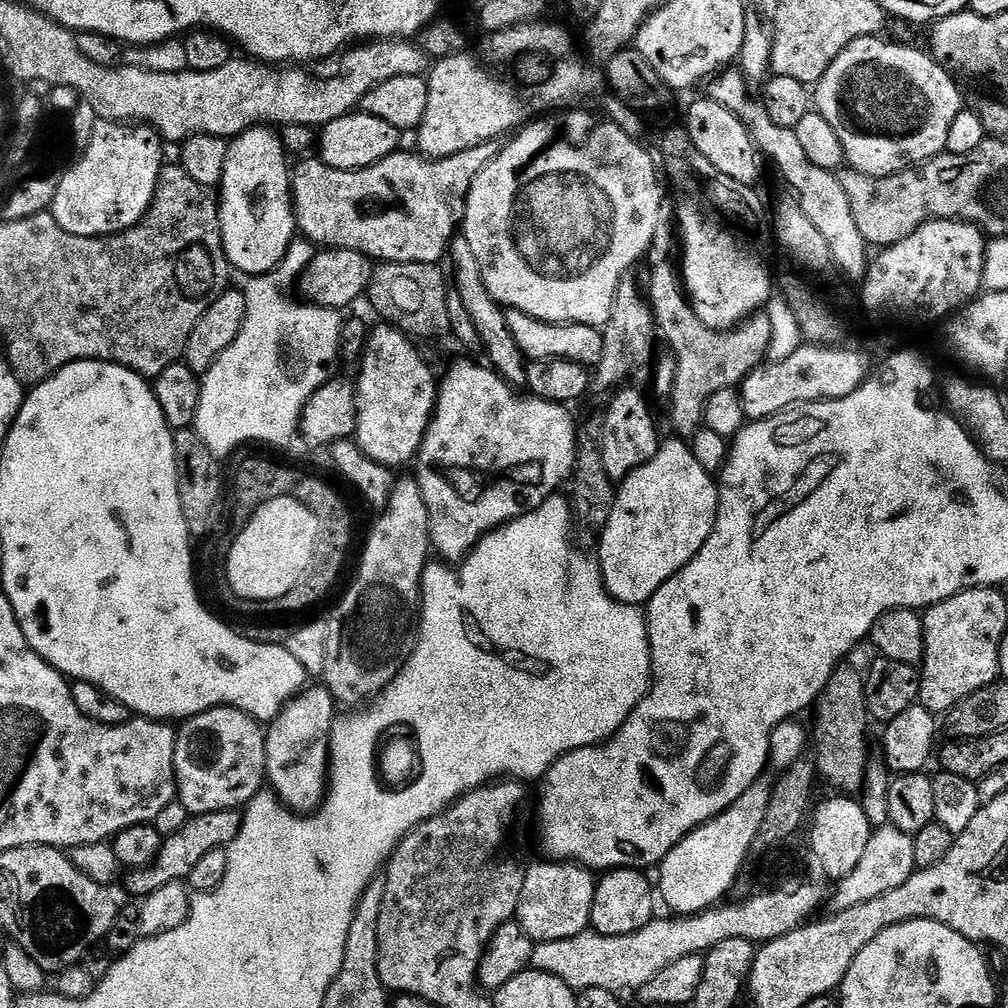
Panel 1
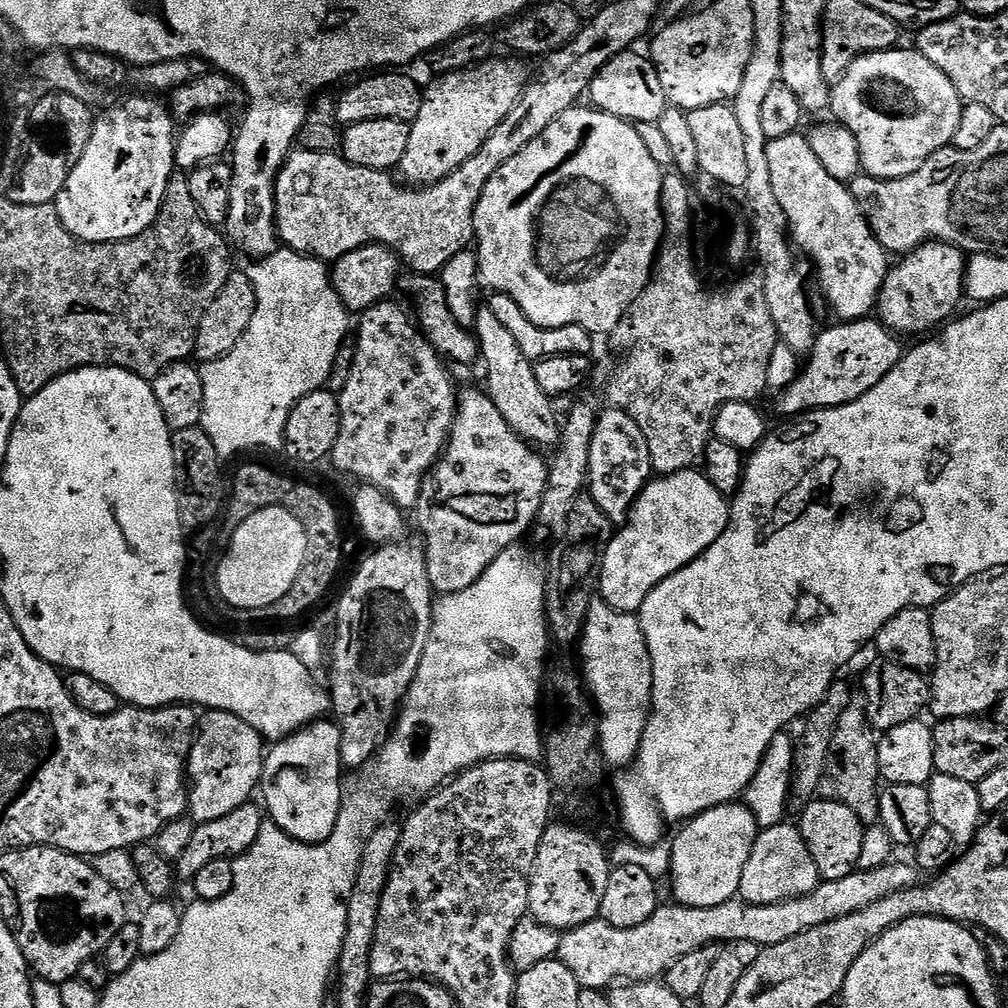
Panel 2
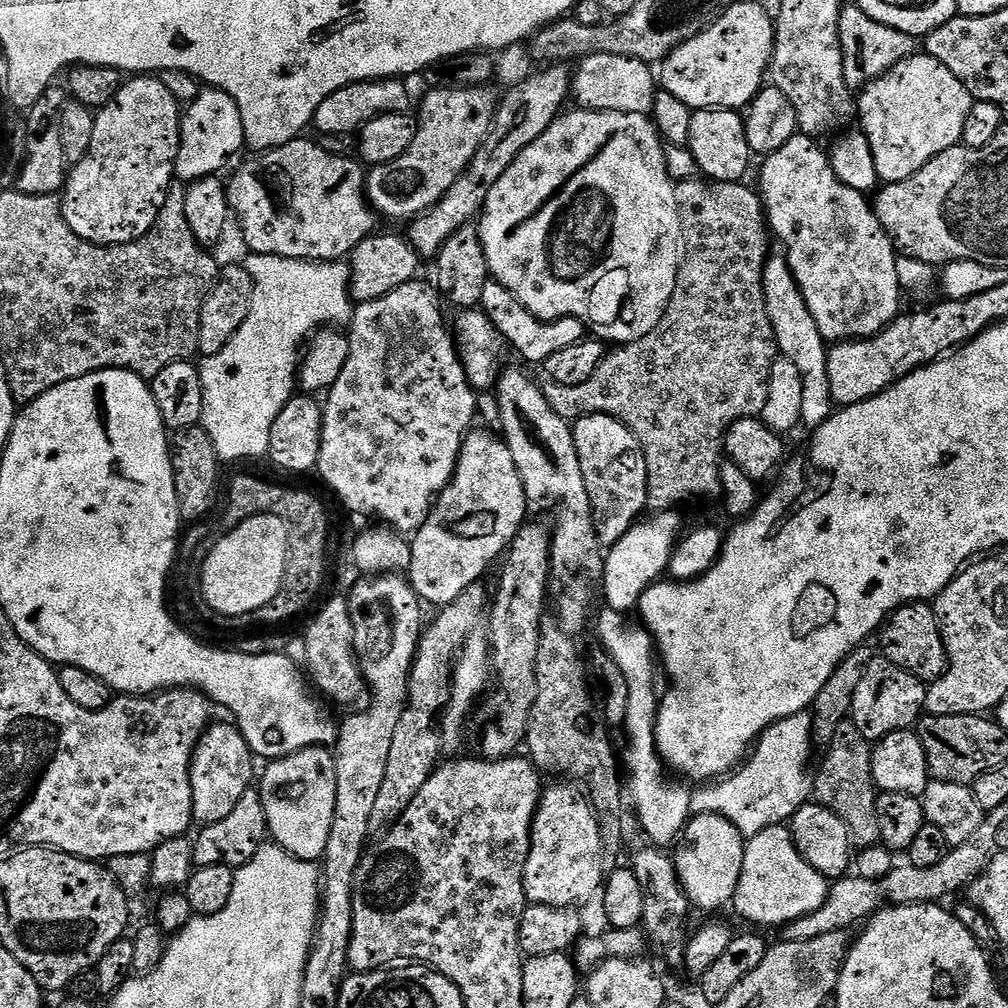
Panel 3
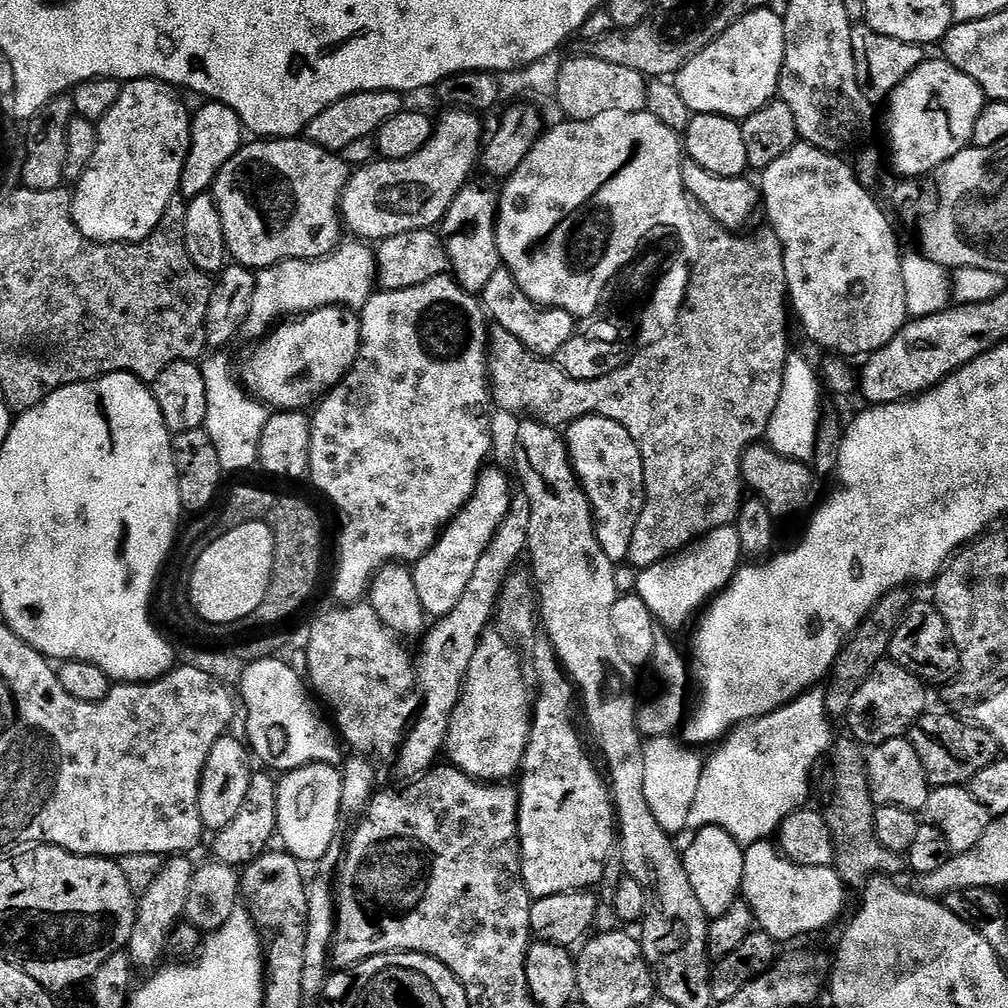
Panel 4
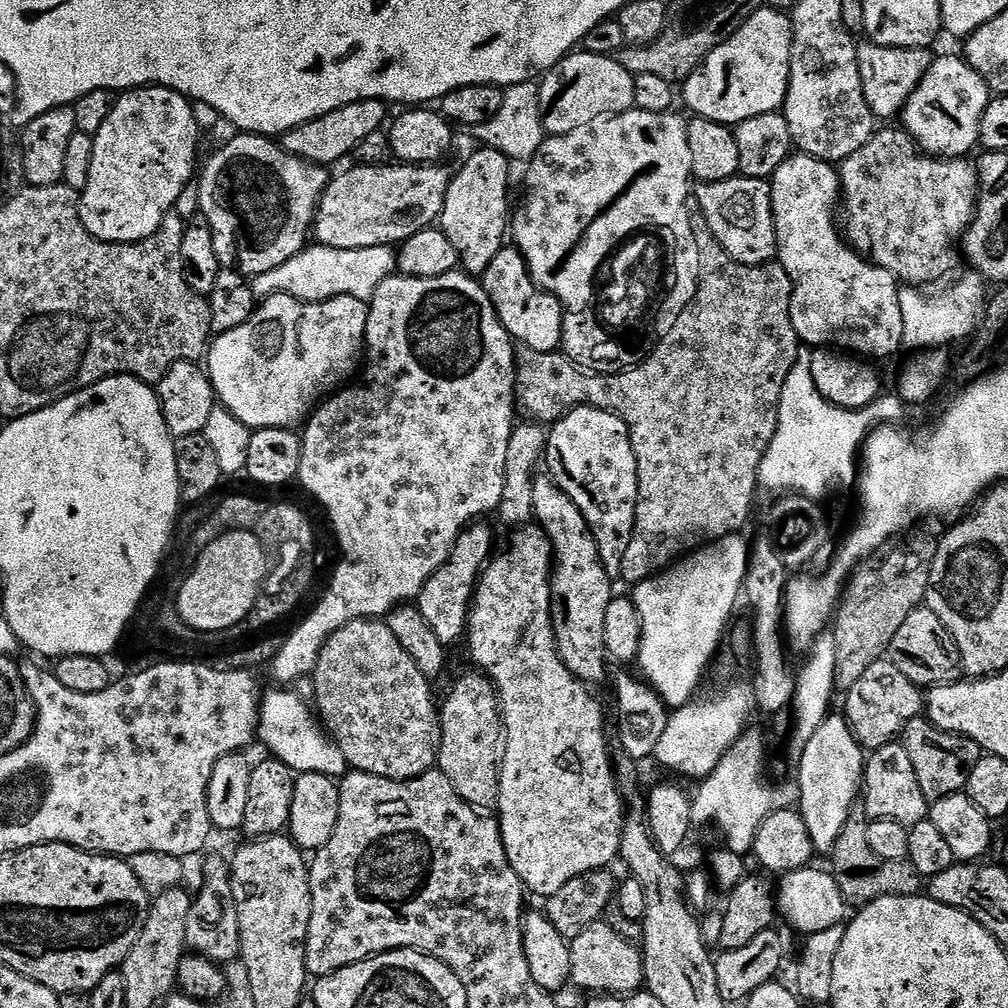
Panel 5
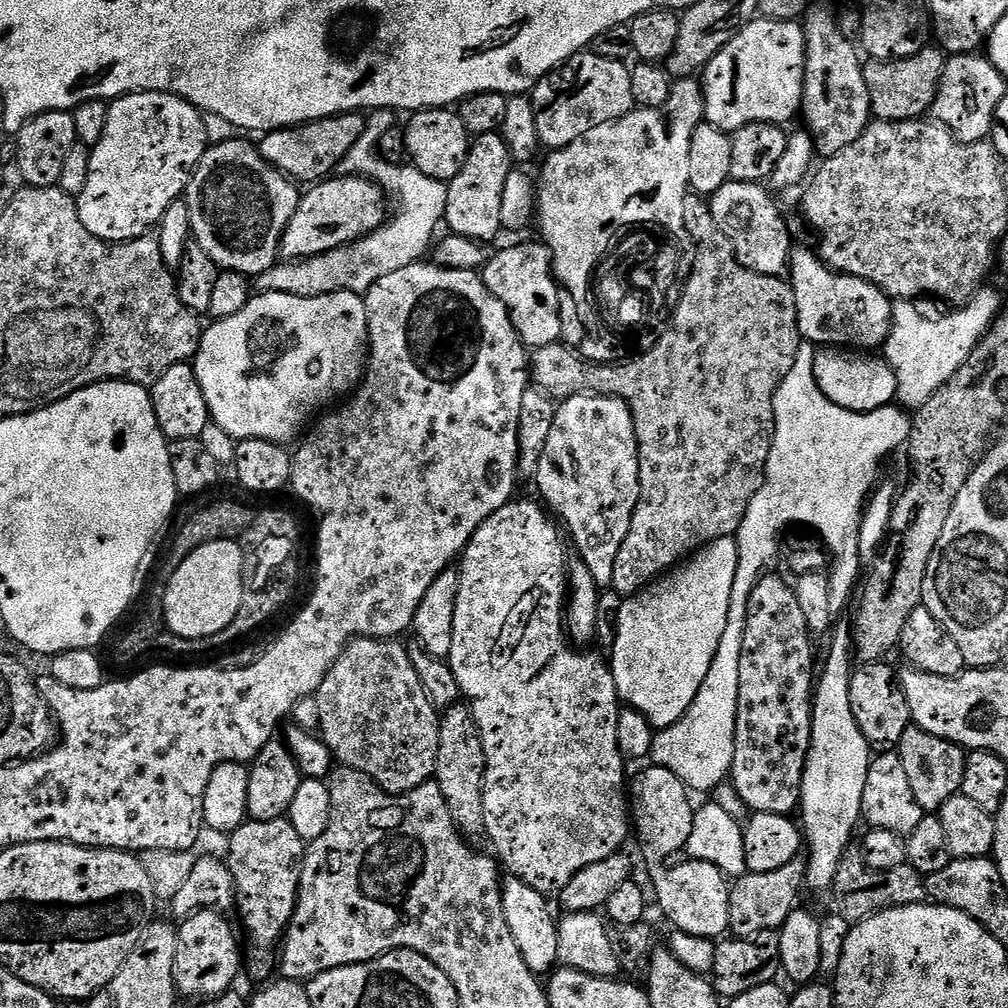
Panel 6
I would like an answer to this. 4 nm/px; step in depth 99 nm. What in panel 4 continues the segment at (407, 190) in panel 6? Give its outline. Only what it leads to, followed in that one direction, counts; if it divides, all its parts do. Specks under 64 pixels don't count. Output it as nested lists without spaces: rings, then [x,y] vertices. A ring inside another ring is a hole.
[[[364,242],[341,243],[335,252],[320,260],[281,260],[280,263],[256,272],[256,289],[250,314],[244,320],[243,335],[255,342],[277,322],[296,318],[319,308],[337,306],[359,310],[374,294],[376,258],[373,249]]]

